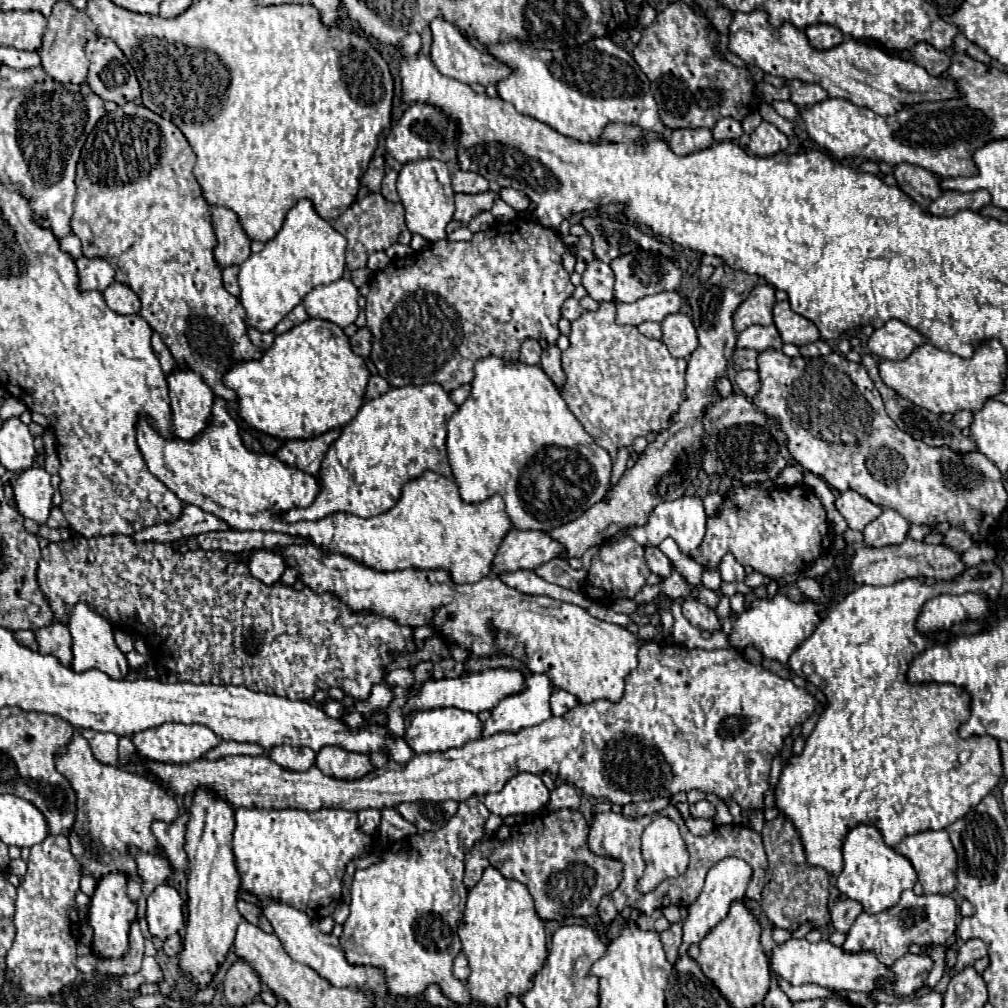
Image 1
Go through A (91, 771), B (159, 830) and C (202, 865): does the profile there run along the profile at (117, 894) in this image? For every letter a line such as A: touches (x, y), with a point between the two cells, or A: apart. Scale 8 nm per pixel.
A: touches (114, 872)
B: apart
C: apart

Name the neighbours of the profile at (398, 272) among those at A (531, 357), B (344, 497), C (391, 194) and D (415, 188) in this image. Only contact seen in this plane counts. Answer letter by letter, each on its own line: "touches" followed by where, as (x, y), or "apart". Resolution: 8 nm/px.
A: touches (523, 342)
B: touches (422, 384)
C: apart
D: touches (438, 240)

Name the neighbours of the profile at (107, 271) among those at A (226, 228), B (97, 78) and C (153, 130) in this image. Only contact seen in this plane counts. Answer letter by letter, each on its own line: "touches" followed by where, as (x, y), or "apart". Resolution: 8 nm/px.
A: apart
B: apart
C: touches (107, 261)

